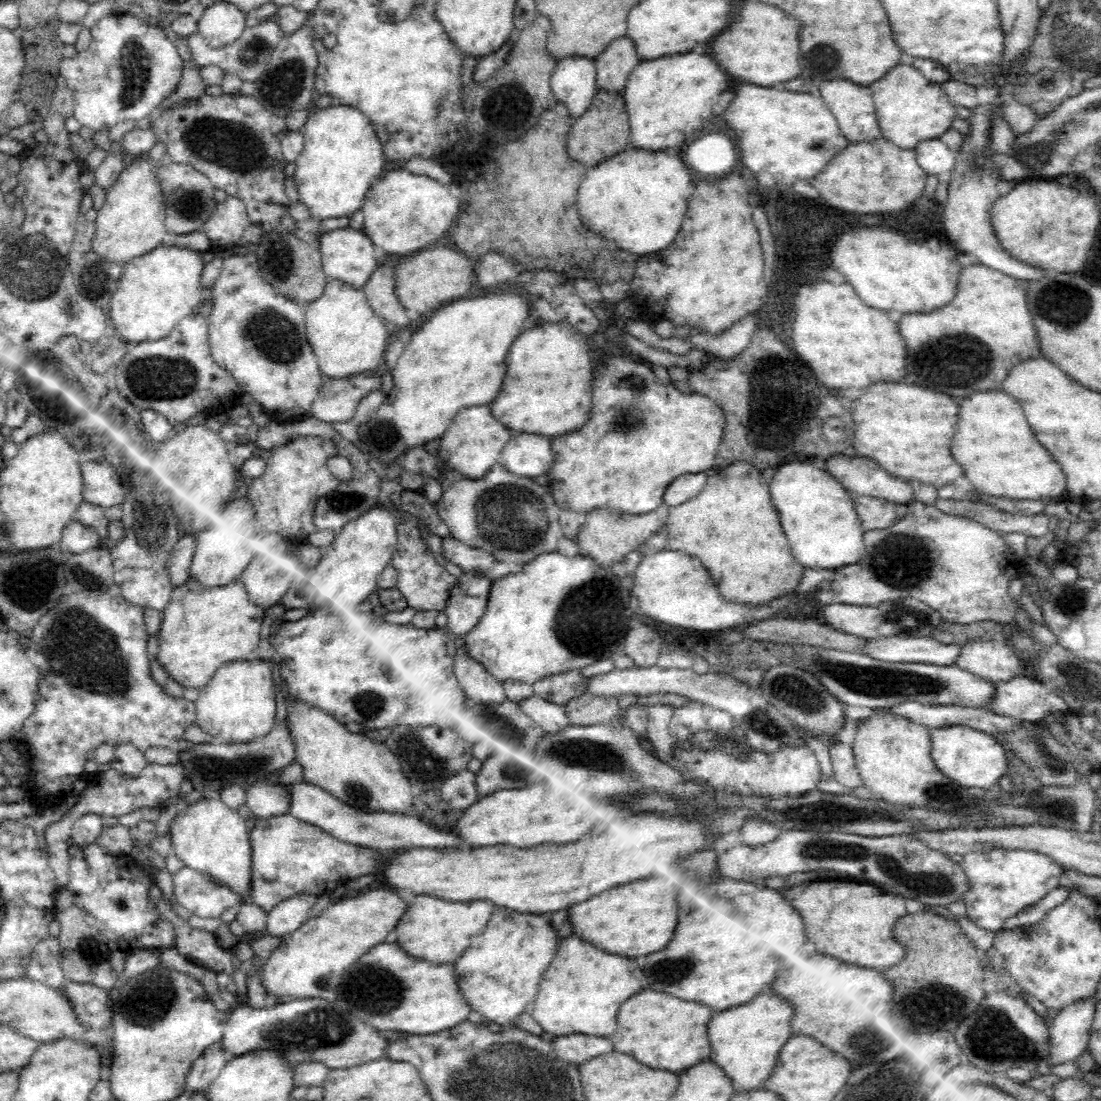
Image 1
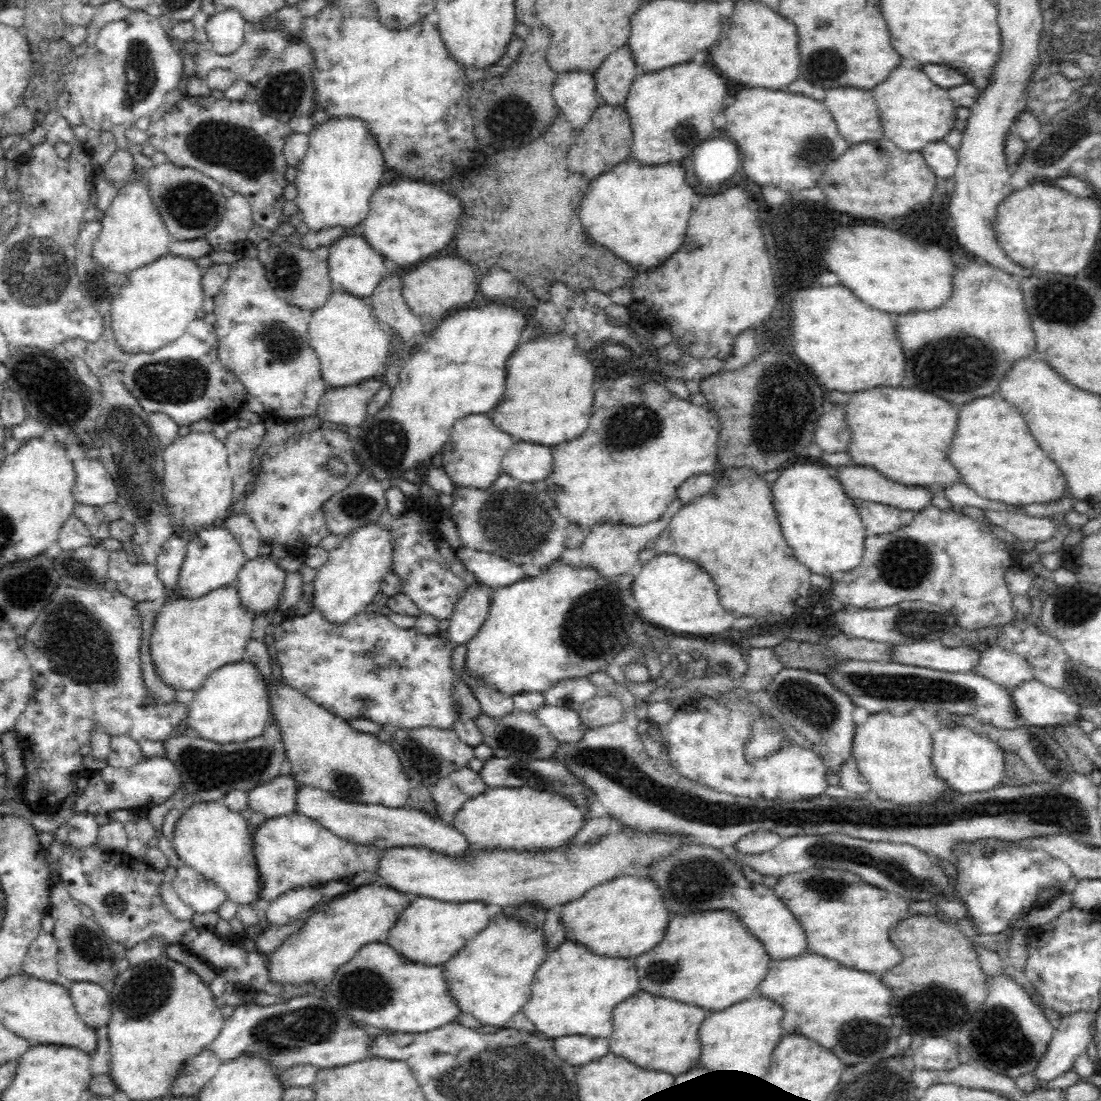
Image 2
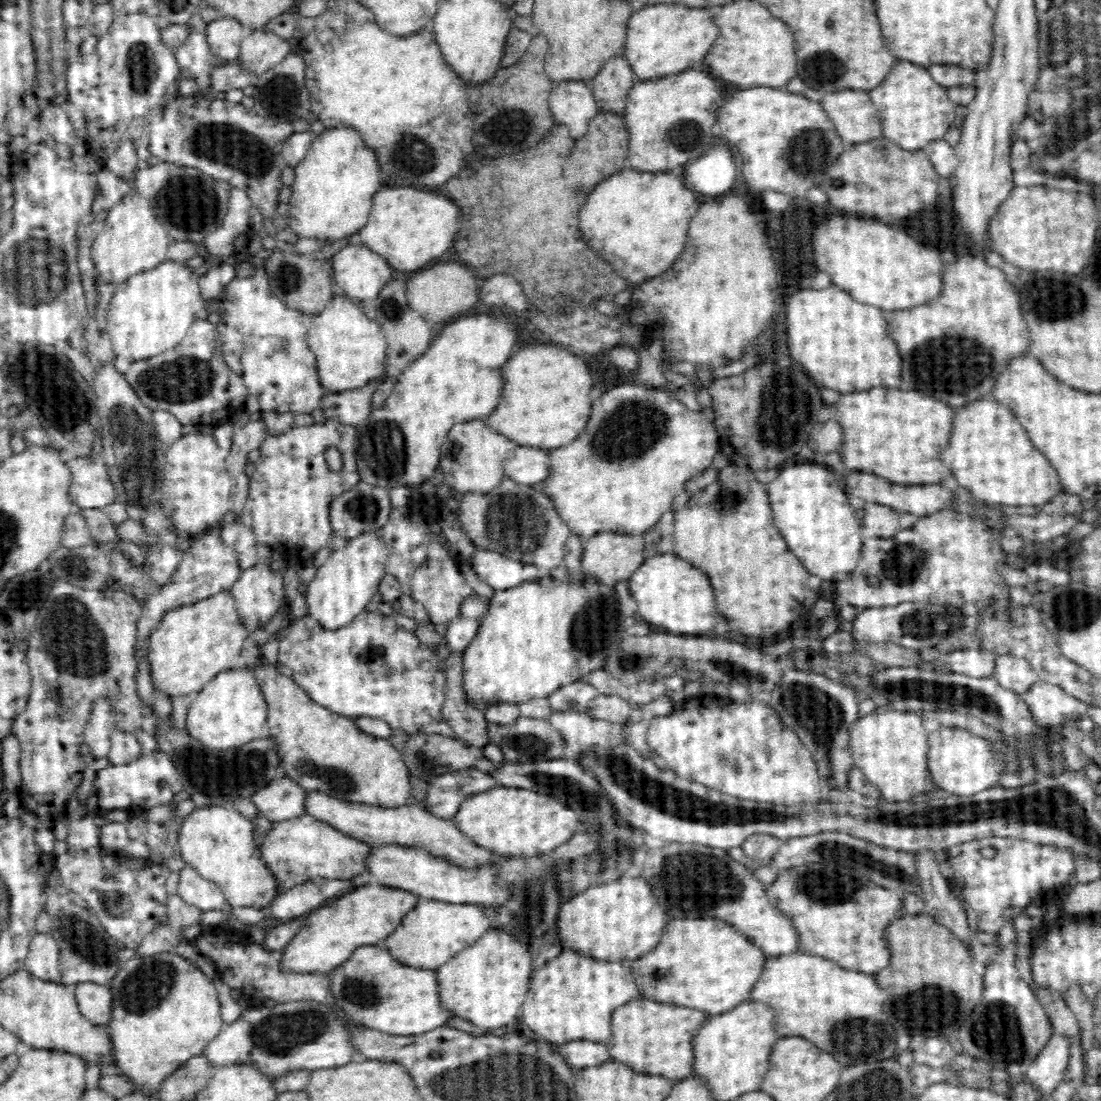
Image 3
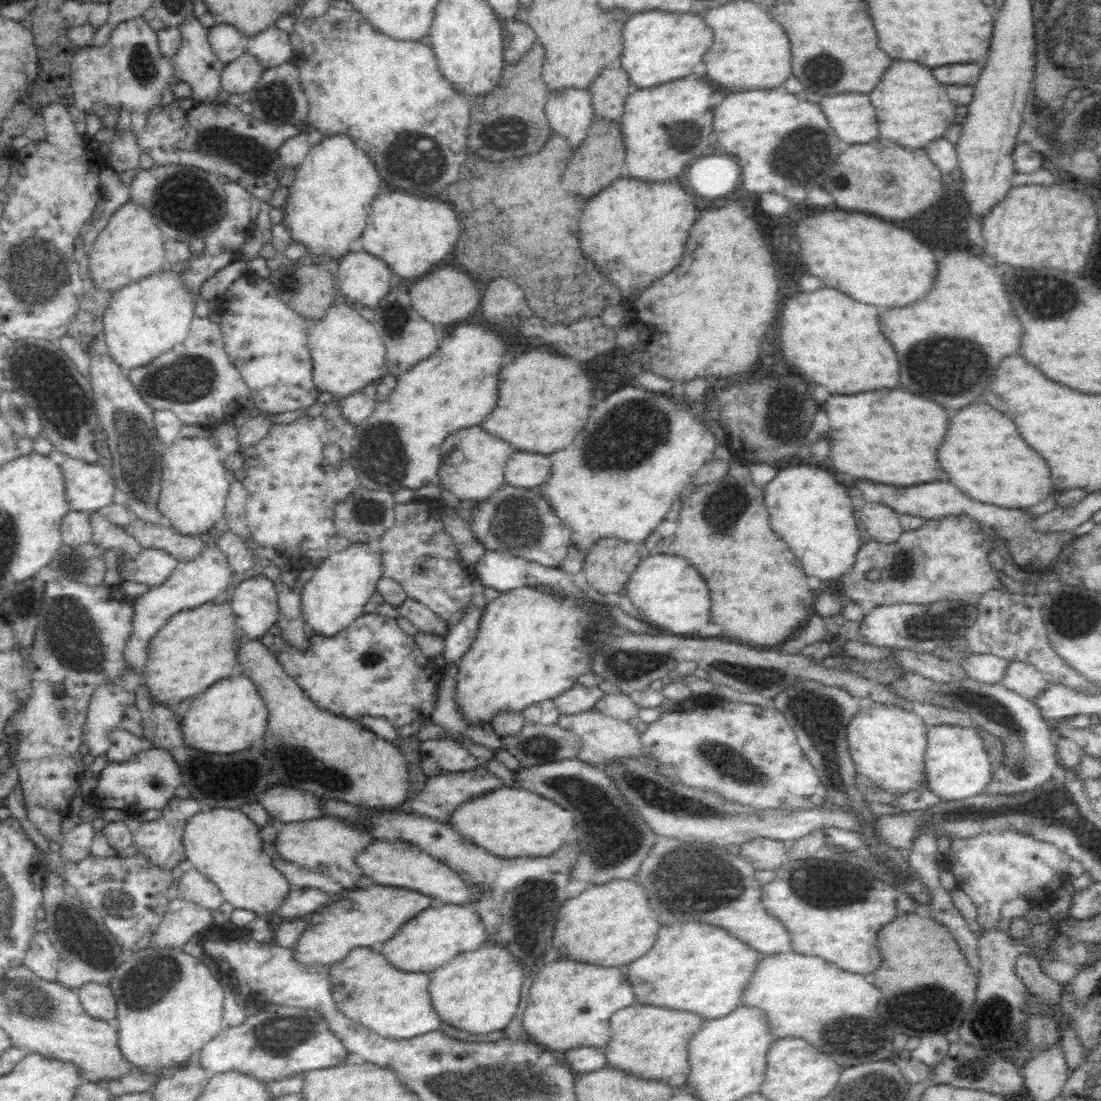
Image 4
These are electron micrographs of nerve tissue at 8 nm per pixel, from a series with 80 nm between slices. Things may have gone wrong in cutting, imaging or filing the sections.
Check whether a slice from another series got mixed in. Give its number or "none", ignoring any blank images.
none

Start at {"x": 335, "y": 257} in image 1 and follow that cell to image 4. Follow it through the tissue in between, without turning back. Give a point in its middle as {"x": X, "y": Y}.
{"x": 365, "y": 281}

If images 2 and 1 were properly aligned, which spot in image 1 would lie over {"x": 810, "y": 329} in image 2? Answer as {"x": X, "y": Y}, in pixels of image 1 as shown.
{"x": 806, "y": 326}

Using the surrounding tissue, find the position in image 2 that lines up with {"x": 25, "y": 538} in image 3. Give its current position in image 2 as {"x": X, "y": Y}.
{"x": 25, "y": 538}

